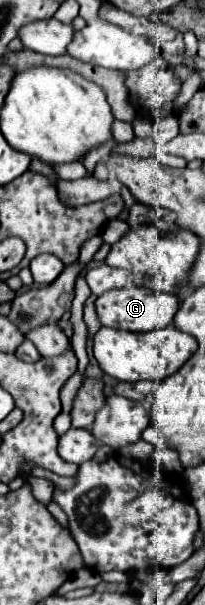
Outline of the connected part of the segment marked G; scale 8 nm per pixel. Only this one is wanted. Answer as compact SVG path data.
M147 287L115 289L115 291L109 291L109 293L103 293L95 301L95 311L97 311L99 323L103 327L123 329L123 331L155 331L155 329L165 329L173 321L177 309L179 309L179 297L177 295L151 291Z

